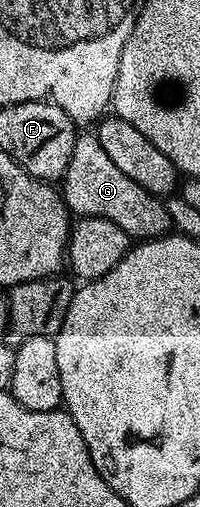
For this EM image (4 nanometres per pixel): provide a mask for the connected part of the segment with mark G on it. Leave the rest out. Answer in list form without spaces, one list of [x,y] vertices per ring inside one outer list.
[[[95,134],[76,135],[73,158],[69,158],[69,166],[61,181],[61,195],[67,203],[68,212],[76,217],[109,218],[109,222],[121,226],[127,236],[139,242],[166,236],[173,228],[164,201],[145,190],[145,186],[137,186],[133,178],[127,177],[109,159],[109,154],[105,154],[99,137]]]

